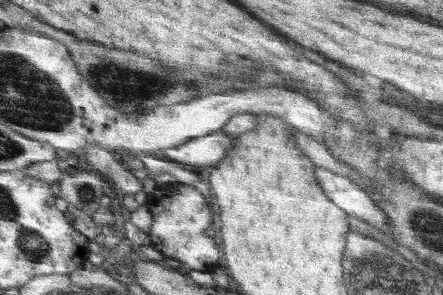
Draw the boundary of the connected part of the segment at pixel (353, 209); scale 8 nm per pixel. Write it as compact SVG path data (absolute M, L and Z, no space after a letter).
M316 166L316 176L327 196L340 209L382 231L387 228L387 215L359 185L323 167Z

